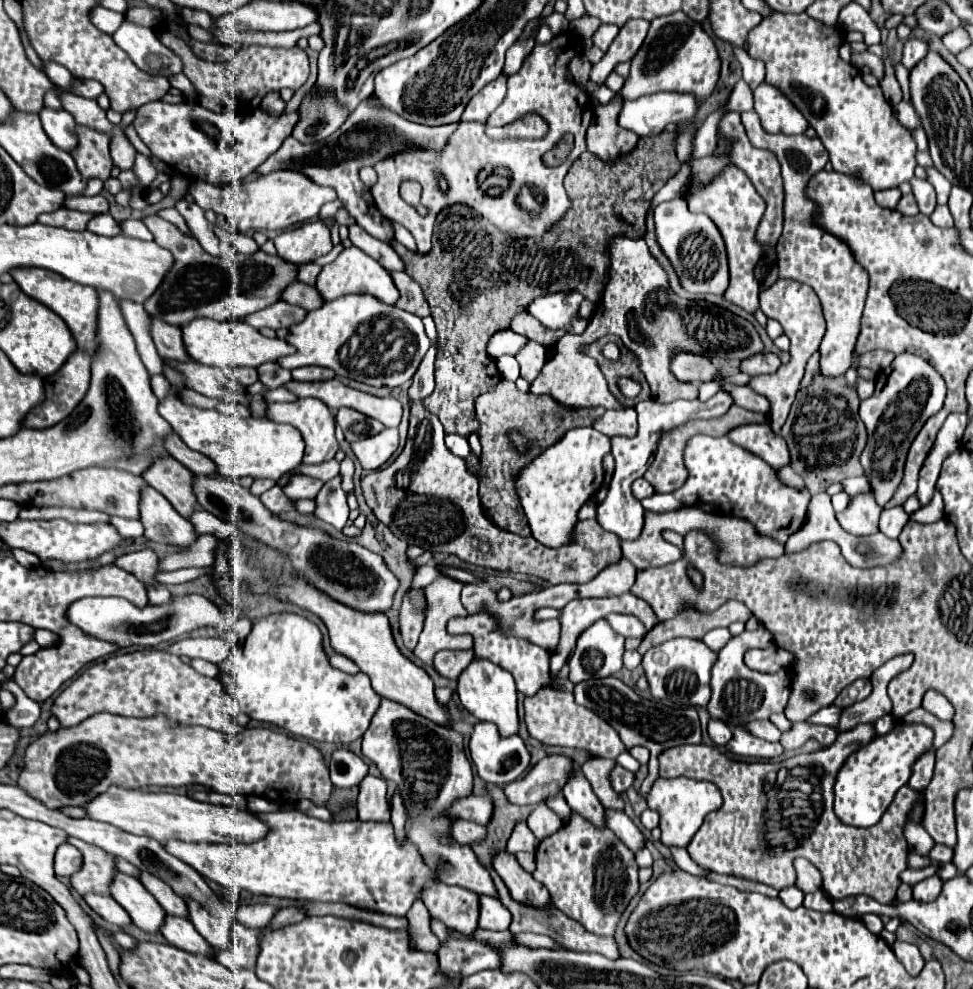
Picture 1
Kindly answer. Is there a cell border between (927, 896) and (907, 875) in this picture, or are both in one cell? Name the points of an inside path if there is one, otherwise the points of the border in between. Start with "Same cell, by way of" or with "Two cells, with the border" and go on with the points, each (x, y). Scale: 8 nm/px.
Two cells, with the border (913, 887), (918, 882), (921, 882), (922, 880), (925, 880), (926, 878), (929, 878), (930, 876), (937, 874)

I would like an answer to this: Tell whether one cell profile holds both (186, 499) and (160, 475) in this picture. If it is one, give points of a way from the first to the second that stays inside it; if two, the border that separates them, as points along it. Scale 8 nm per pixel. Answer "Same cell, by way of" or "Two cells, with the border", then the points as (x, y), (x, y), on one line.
Same cell, by way of (172, 486)

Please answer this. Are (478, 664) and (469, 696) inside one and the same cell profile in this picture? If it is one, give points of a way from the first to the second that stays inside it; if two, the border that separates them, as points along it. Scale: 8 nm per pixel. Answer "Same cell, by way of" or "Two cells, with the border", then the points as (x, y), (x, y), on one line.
Same cell, by way of (478, 697)

